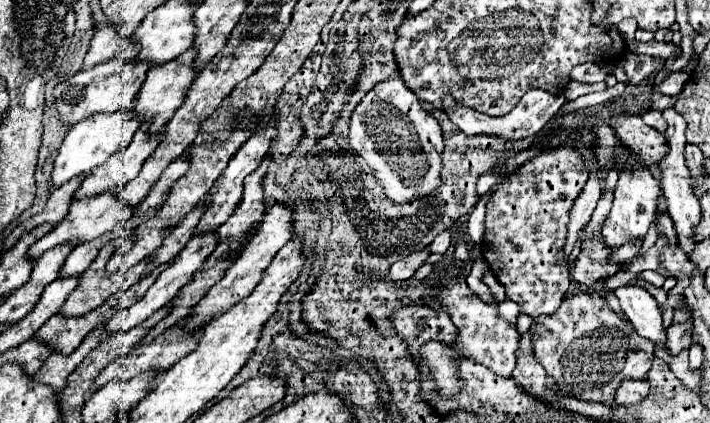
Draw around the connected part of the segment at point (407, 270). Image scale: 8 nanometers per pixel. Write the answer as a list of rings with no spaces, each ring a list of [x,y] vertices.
[[[424,247],[424,249],[420,249],[420,251],[414,251],[414,253],[402,257],[400,261],[396,261],[396,263],[392,265],[388,277],[390,277],[392,281],[410,279],[410,277],[426,263],[428,257],[430,257],[430,247]]]

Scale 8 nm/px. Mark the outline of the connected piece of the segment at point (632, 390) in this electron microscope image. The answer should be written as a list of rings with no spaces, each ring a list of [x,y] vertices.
[[[624,379],[616,389],[616,405],[632,405],[648,395],[648,379]]]

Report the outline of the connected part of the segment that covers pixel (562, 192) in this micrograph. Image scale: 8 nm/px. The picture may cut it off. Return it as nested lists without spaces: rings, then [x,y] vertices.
[[[566,139],[558,143],[556,149],[540,153],[538,157],[530,159],[520,169],[510,173],[500,185],[496,185],[488,201],[486,231],[482,239],[482,257],[488,263],[490,271],[496,275],[496,279],[504,285],[508,299],[518,303],[520,311],[528,313],[530,317],[552,315],[562,303],[570,285],[570,263],[568,257],[564,255],[570,209],[574,201],[580,197],[588,181],[588,175],[584,175],[586,163],[582,161],[576,149],[578,145]]]

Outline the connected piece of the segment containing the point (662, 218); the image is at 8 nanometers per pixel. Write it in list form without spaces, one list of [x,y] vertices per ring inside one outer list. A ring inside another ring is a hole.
[[[664,213],[664,215],[658,215],[658,221],[656,221],[656,229],[658,233],[664,233],[672,245],[676,245],[676,237],[674,237],[674,225],[670,221],[670,215]]]

